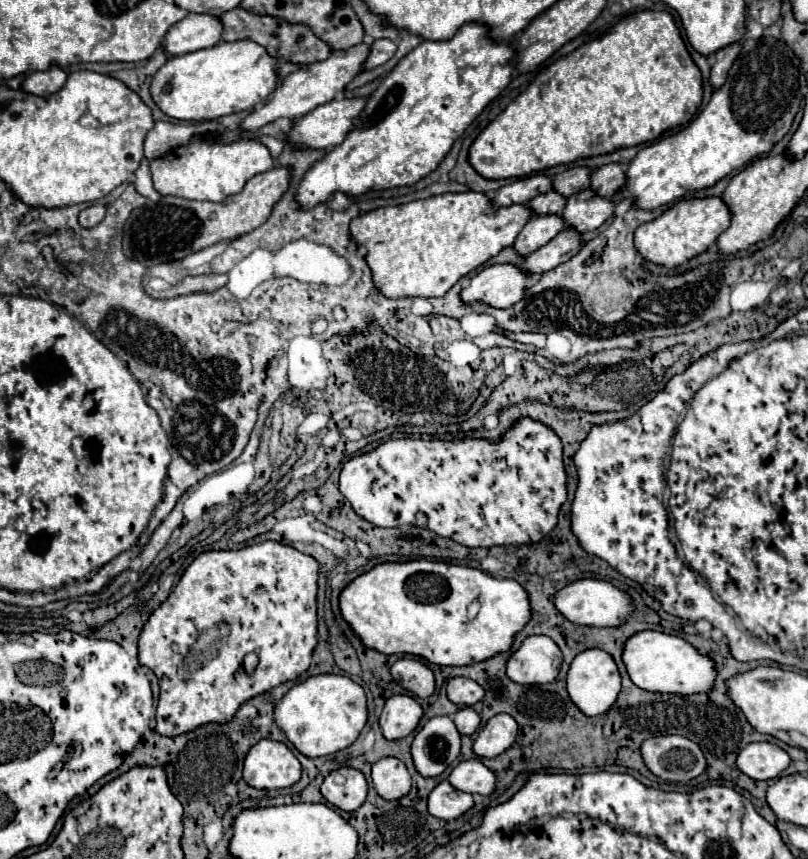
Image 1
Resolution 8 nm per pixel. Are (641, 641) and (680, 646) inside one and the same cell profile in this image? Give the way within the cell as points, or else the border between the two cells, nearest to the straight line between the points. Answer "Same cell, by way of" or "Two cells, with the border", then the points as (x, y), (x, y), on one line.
Same cell, by way of (641, 642)

